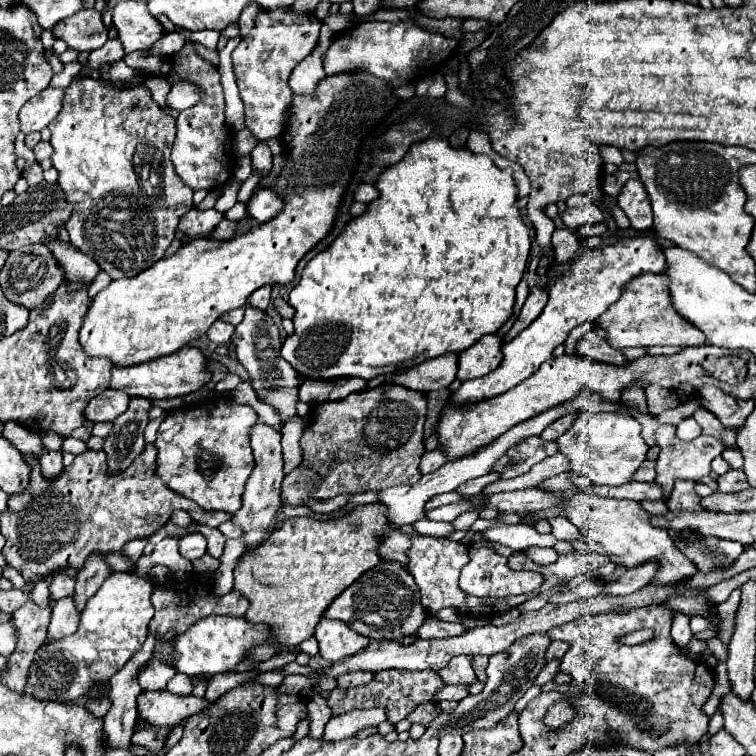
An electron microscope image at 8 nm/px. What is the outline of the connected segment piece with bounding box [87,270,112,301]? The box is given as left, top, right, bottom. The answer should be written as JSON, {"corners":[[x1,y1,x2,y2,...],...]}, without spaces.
{"corners":[[100,270,95,281,88,288,88,297,92,301,92,299,100,292,102,289,107,287,112,281,111,277,103,270]]}

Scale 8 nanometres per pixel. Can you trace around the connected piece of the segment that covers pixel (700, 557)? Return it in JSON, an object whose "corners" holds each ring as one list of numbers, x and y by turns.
{"corners":[[680,535,680,543,678,549,684,551,684,555,688,555,688,559,692,559,692,563,696,563,698,569,710,571,710,567,714,567,714,563,718,565,730,565,742,551,744,545,736,543,736,541,724,541,724,539,716,539,716,537,704,537,704,543,696,543,696,547,688,547,688,543,684,543,684,537]]}

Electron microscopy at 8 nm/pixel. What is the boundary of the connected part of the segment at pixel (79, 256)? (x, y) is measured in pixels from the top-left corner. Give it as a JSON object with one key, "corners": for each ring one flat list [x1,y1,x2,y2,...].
{"corners":[[54,239,52,243,46,243,46,245,56,255,56,259,60,259,60,263,64,263,64,269,68,271,68,281,94,281,94,277,100,269,94,259,90,259,88,255,84,255,80,249,72,247,72,245,60,243,58,239]]}

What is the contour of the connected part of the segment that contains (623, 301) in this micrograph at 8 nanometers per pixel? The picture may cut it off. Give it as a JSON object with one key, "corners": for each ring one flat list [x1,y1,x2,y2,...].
{"corners":[[664,273,658,275,640,275,636,277,620,295,616,303,612,303,596,321,598,327,602,327,608,335,606,341,616,347,650,347,650,345,674,345,674,347,692,347,692,345,704,345,704,333,692,325,688,319,678,315,678,311,672,305,672,297,668,291,670,277]]}

